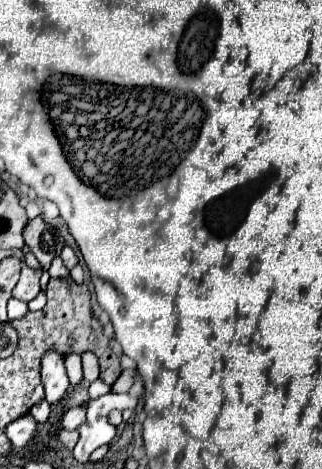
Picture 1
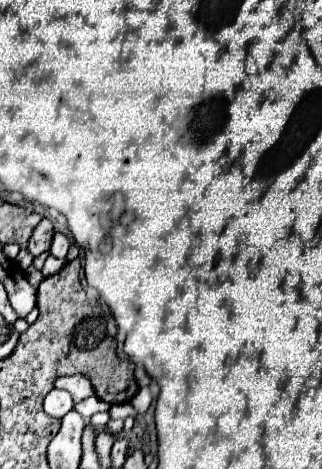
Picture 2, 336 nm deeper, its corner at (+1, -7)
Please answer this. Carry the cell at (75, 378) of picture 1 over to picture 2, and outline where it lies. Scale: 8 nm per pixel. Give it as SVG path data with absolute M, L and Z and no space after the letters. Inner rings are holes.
M83 375L59 377L59 379L55 381L55 387L57 387L57 389L65 389L65 391L69 391L75 403L79 403L79 401L83 401L85 397L91 397L91 395L95 393L93 387L91 387L91 383L89 383L89 379L83 377Z

